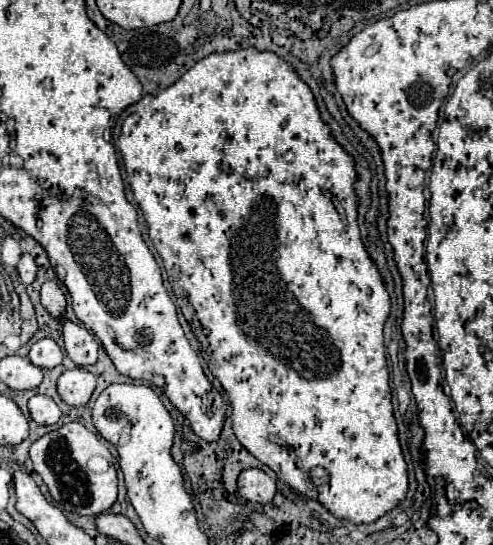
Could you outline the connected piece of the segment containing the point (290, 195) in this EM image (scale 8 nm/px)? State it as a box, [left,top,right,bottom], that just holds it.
[116,48,409,524]

